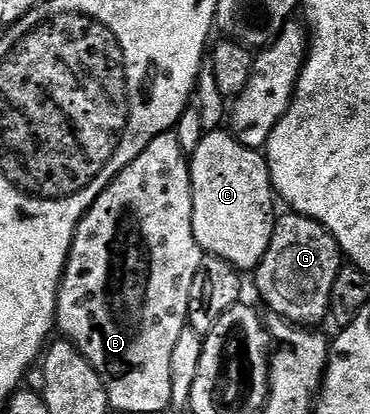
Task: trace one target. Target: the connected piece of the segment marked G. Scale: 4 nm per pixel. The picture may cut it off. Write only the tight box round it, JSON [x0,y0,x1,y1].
[253,213,341,328]

